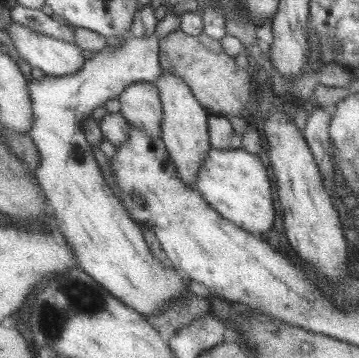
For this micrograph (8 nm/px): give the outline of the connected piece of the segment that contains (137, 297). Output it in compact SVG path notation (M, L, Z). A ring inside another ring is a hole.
M155 32L149 35L142 35L139 37L126 36L126 38L117 46L117 47L103 47L101 50L98 50L96 53L93 53L92 56L88 57L85 60L85 67L76 74L68 76L50 76L46 75L42 79L31 79L29 81L30 92L32 95L34 110L35 110L35 123L32 127L32 130L28 132L33 138L36 146L38 146L42 160L41 167L35 172L36 177L39 181L39 186L43 188L43 193L47 196L47 201L49 202L50 207L54 209L54 217L56 217L56 222L54 228L57 229L59 234L62 234L64 238L72 246L77 260L80 264L82 270L84 270L88 276L90 276L94 281L99 282L104 289L107 290L112 296L116 297L116 300L123 301L128 308L135 309L136 312L139 312L142 316L155 316L157 312L163 312L171 302L175 300L181 300L186 293L186 283L188 282L185 277L175 270L173 267L168 268L164 263L161 263L158 259L152 256L150 250L148 249L146 238L143 236L143 230L132 220L130 214L126 209L123 208L123 204L112 195L112 190L104 182L102 178L102 173L96 164L94 155L91 151L91 145L87 139L87 133L85 132L85 121L91 112L100 106L103 106L103 103L110 98L117 98L117 96L132 83L143 83L143 82L155 82L155 80L160 76L161 68L158 62L158 51L159 51L159 38L155 35Z

